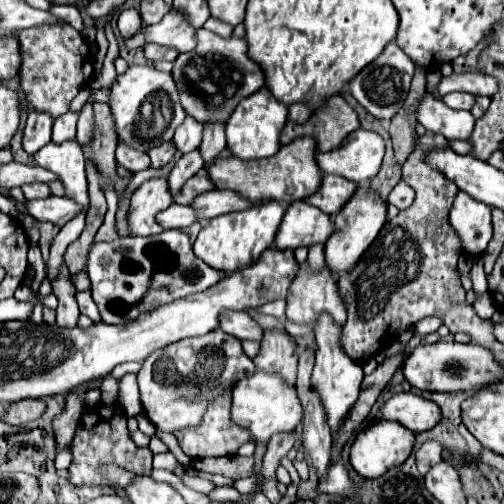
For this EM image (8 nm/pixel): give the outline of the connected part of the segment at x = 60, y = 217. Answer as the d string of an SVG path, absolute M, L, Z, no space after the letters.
M48 196L38 200L26 200L26 212L34 216L40 222L52 222L56 226L64 226L68 220L74 218L74 214L80 210L80 206L74 200L60 198L60 196Z

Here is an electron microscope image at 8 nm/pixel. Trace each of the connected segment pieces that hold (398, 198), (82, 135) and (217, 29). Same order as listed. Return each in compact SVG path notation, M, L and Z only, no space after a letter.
M398 182L388 196L388 204L396 206L398 210L408 208L414 202L414 190L406 182Z
M88 102L88 104L84 104L84 108L80 112L80 118L78 118L78 138L76 140L80 144L86 144L90 140L92 124L94 124L94 120L92 120L92 104Z
M208 18L204 28L218 34L218 36L222 36L222 38L230 38L230 34L232 34L232 26L228 26L228 24L224 24L224 22L216 20L216 18Z

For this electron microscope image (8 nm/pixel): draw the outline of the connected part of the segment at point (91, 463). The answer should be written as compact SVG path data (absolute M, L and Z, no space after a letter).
M98 404L94 406L94 410L82 414L82 420L80 420L80 426L76 428L76 434L74 434L74 440L70 444L70 450L72 450L72 464L68 466L68 472L70 472L70 482L76 484L76 486L82 486L82 484L108 484L106 480L102 480L98 476L98 466L100 464L106 464L106 462L112 462L112 464L118 464L130 472L136 472L136 474L150 474L152 470L152 452L150 448L138 448L128 430L126 430L126 414L124 410L116 404Z

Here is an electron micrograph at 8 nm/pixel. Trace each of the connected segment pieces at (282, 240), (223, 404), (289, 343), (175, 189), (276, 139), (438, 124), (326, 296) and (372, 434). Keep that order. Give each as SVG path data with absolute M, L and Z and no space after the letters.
M292 202L282 218L282 224L276 234L276 248L296 250L298 246L324 244L334 234L334 222L316 206L306 202Z
M224 392L224 396L210 402L198 428L180 430L176 432L176 438L190 458L230 456L250 440L248 430L230 420L230 392Z
M266 330L264 342L260 344L260 352L254 358L258 370L280 374L286 378L290 386L296 384L296 366L298 366L298 352L294 350L294 340L282 332Z
M198 150L184 154L184 156L174 164L174 168L170 170L170 174L168 174L168 178L166 178L166 180L168 180L170 196L174 198L174 194L180 194L180 188L184 186L184 182L186 182L188 178L192 178L200 168L204 168L204 160L200 158Z
M266 88L240 100L226 124L226 142L232 156L240 160L260 160L276 154L280 150L280 134L286 126L286 116L288 108L276 102L276 98L272 98L272 94L268 94Z
M424 96L418 108L418 122L434 132L442 134L446 140L468 140L474 130L474 116L466 110L452 110L442 100Z
M328 268L318 274L300 270L296 280L292 282L286 302L286 318L296 324L308 326L310 330L314 330L322 314L330 314L338 326L344 326L346 322L346 308L342 298L338 296L336 280L328 272Z
M378 420L372 426L358 432L358 436L352 444L352 450L350 450L350 464L364 478L378 478L388 468L402 464L410 456L410 452L414 448L414 440L416 440L416 436L406 426L400 426L400 422Z

